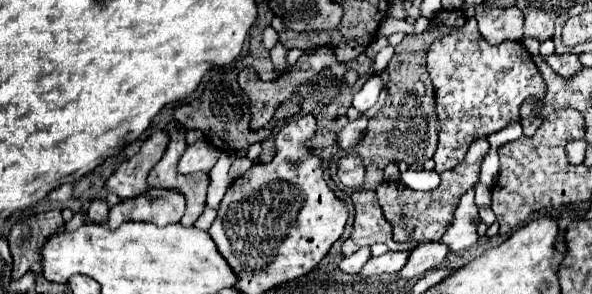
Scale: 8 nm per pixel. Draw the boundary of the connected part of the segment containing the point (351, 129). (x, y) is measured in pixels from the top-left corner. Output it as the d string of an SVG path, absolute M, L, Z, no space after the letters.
M387 68L383 71L383 89L378 98L377 104L363 112L361 117L357 120L349 122L337 135L337 145L342 149L349 149L350 147L356 145L358 141L362 138L368 120L372 118L382 107L384 107L384 103L388 98L388 91L386 89L386 83L388 80L388 71Z

